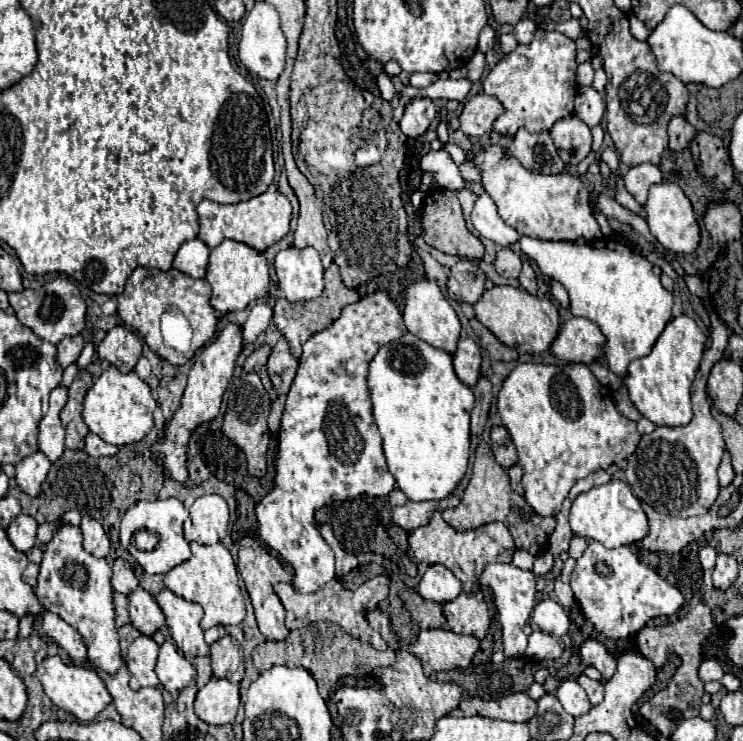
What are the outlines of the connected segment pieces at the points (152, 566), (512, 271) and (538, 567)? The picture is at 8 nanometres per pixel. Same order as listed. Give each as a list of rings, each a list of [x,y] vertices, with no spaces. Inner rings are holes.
[[[156,499],[140,501],[130,511],[126,511],[120,525],[120,543],[128,553],[140,563],[140,567],[154,573],[168,573],[172,567],[188,561],[192,557],[190,545],[182,535],[182,523],[188,519],[186,507],[178,499]]]
[[[500,247],[498,249],[498,257],[494,261],[494,267],[496,271],[506,277],[506,279],[512,279],[512,277],[518,277],[520,275],[520,267],[522,267],[522,261],[520,257],[510,249],[510,247]]]
[[[544,551],[544,555],[538,555],[536,561],[534,561],[534,573],[536,575],[542,575],[542,573],[548,573],[552,567],[552,553],[550,551]]]

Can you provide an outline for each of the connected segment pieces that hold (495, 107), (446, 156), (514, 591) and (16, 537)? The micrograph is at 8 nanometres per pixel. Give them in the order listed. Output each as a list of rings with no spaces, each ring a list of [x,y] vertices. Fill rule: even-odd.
[[[478,93],[466,101],[460,115],[460,129],[464,135],[480,137],[492,131],[492,123],[504,113],[502,103],[486,93]]]
[[[440,147],[438,151],[428,151],[420,159],[420,167],[424,171],[434,173],[434,179],[442,189],[448,189],[448,191],[466,189],[466,181],[462,179],[460,169],[456,167],[456,163],[452,161],[450,153],[444,147]]]
[[[494,563],[488,565],[480,577],[482,585],[488,585],[494,591],[494,603],[498,609],[498,619],[502,623],[502,643],[504,643],[504,657],[524,657],[526,653],[526,635],[522,631],[522,627],[526,625],[532,609],[534,609],[534,601],[536,601],[536,575],[532,571],[522,571],[516,565],[510,563]]]
[[[18,515],[10,527],[8,527],[8,539],[10,543],[22,551],[22,553],[28,553],[34,545],[36,545],[36,527],[38,527],[38,521],[30,515]]]

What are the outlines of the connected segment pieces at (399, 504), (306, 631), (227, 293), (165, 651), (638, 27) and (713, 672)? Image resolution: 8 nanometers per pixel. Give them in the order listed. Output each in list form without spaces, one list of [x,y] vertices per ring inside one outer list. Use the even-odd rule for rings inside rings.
[[[394,489],[390,493],[390,507],[392,507],[392,521],[406,529],[406,531],[414,531],[418,527],[428,525],[430,517],[434,515],[434,511],[438,509],[454,509],[458,507],[460,499],[450,495],[444,501],[422,501],[422,503],[414,503],[410,501],[400,489]]]
[[[310,623],[308,627],[302,627],[292,631],[300,631],[300,643],[304,647],[304,657],[302,663],[298,667],[303,667],[312,673],[312,677],[316,679],[320,695],[324,697],[324,701],[329,699],[330,691],[340,677],[344,675],[356,675],[356,677],[366,677],[370,675],[374,669],[378,667],[386,667],[394,663],[394,651],[386,649],[386,651],[376,651],[372,645],[362,645],[358,639],[350,637],[342,627],[334,625],[334,623]]]
[[[224,239],[218,247],[212,249],[206,279],[212,285],[210,303],[220,313],[246,309],[252,301],[268,295],[268,289],[270,289],[268,261],[264,257],[264,253],[256,251],[254,247],[250,247],[246,243],[234,241],[234,239]]]
[[[164,641],[160,645],[156,675],[158,675],[160,683],[164,685],[164,689],[168,689],[170,693],[180,691],[182,687],[194,683],[194,679],[196,679],[196,671],[192,667],[192,663],[186,661],[186,657],[174,647],[172,641]]]
[[[630,15],[628,20],[632,35],[640,41],[646,41],[651,33],[646,25],[644,25],[644,23],[640,21],[635,15]]]
[[[708,659],[700,665],[700,679],[706,683],[706,681],[712,681],[712,679],[722,679],[724,671],[720,667],[720,663],[716,659]]]

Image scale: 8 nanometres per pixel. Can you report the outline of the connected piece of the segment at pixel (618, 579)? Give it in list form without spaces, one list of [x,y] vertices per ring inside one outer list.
[[[590,541],[584,555],[576,561],[570,583],[582,613],[608,639],[624,639],[640,631],[650,619],[676,613],[684,603],[682,593],[668,585],[656,571],[640,563],[626,545],[606,549],[598,541]]]

